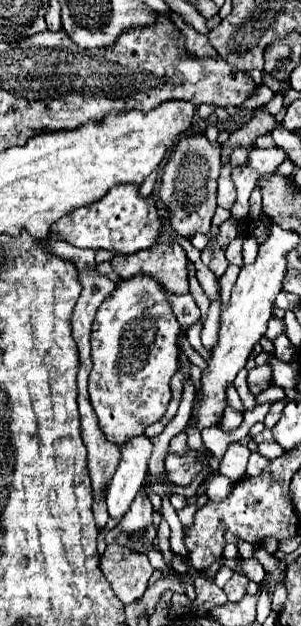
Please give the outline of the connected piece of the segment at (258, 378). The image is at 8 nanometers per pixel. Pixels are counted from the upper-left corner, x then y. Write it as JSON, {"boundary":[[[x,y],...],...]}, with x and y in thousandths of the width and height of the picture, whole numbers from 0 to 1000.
{"boundary":[[[870,583],[870,586],[844,586],[831,593],[821,601],[821,610],[834,626],[850,633],[897,615],[904,589],[897,589],[897,583]]]}

